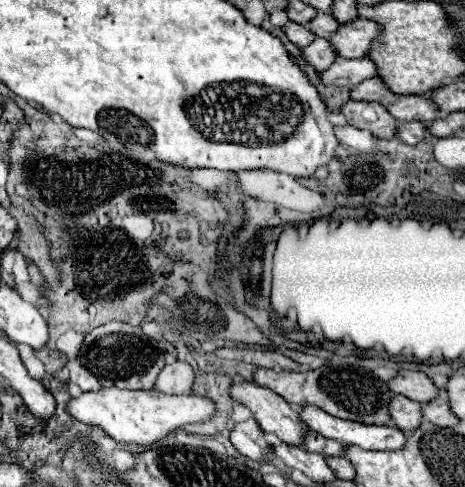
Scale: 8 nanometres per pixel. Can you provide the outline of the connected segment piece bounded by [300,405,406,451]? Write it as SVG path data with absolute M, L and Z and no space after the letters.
M308 405L300 411L300 417L308 423L308 427L328 439L358 445L362 449L380 449L380 451L396 451L406 445L406 433L392 425L364 425L356 421L338 419L326 415L322 409Z

